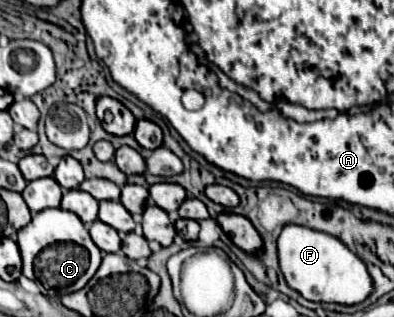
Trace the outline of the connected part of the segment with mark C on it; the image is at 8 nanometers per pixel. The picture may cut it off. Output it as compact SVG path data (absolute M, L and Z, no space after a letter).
M45 208L43 212L37 212L31 222L17 232L17 246L23 258L23 274L29 278L37 276L45 288L55 288L57 292L81 290L101 264L99 248L93 244L88 228L83 226L79 216L61 208Z

